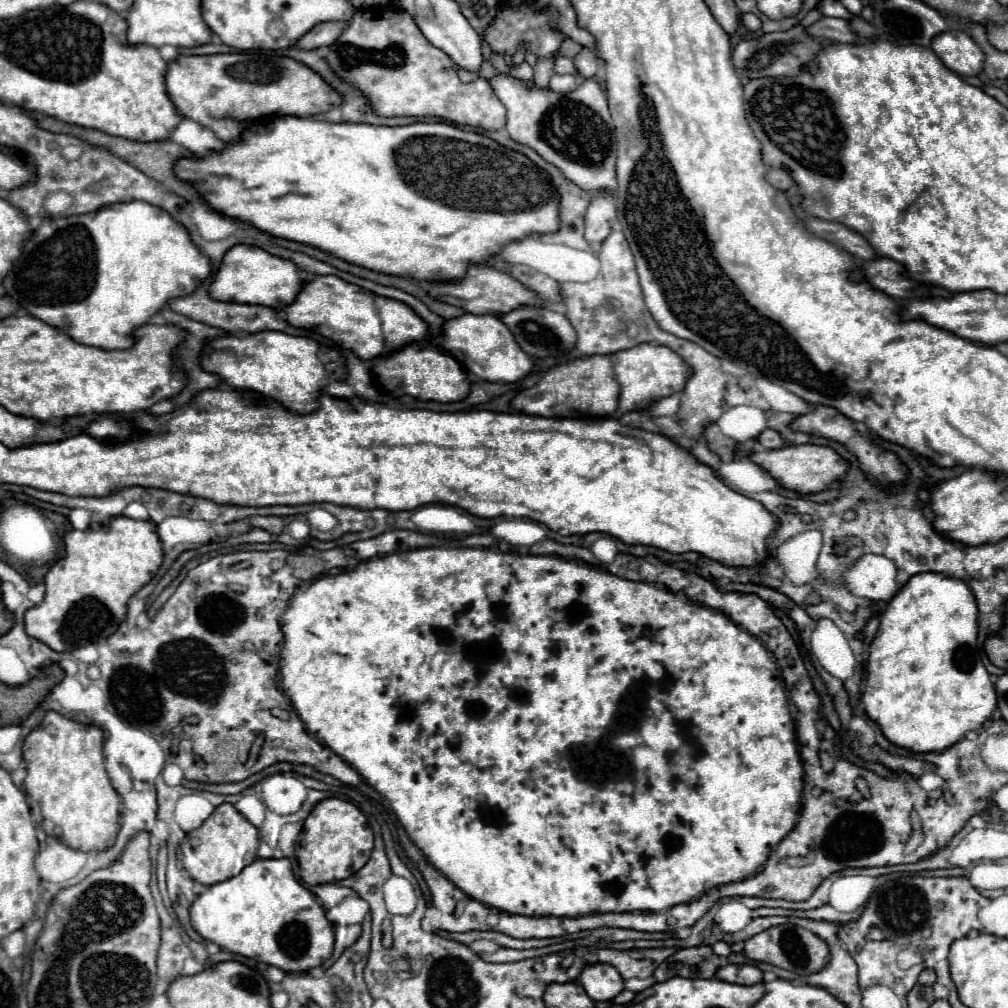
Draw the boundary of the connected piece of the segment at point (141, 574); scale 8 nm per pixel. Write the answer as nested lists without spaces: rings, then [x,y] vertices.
[[[115,516],[97,530],[71,530],[65,536],[65,556],[45,574],[43,604],[25,612],[25,632],[55,652],[109,638],[127,618],[129,598],[151,582],[161,562],[161,540],[149,520]]]

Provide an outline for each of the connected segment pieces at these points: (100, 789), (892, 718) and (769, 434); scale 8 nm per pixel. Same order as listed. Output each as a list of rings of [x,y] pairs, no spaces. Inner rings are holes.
[[[47,712],[41,726],[37,726],[23,742],[23,758],[27,762],[27,778],[23,782],[25,792],[37,800],[41,822],[39,826],[53,836],[67,844],[73,850],[91,852],[91,850],[107,850],[111,842],[115,842],[115,830],[119,830],[119,808],[121,796],[109,782],[103,764],[103,730],[93,724],[79,724],[73,722],[57,712]]]
[[[943,574],[913,576],[889,602],[881,614],[879,630],[869,646],[867,688],[863,704],[883,734],[901,748],[915,752],[933,752],[953,746],[967,732],[977,730],[997,708],[995,686],[981,662],[977,644],[977,604],[969,586]]]
[[[763,430],[761,432],[761,436],[757,438],[759,440],[759,444],[763,446],[763,448],[767,448],[767,450],[775,450],[775,448],[781,448],[781,446],[785,446],[785,442],[783,442],[783,438],[781,438],[781,434],[777,432],[777,430]]]

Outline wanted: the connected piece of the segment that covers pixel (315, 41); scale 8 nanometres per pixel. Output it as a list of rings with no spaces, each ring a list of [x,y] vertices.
[[[321,22],[315,28],[311,28],[299,42],[297,48],[305,48],[305,50],[313,50],[313,48],[321,48],[321,46],[329,46],[335,42],[335,38],[339,38],[339,34],[345,30],[349,22]]]

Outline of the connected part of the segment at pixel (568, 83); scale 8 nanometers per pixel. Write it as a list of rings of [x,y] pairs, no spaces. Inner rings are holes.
[[[555,74],[551,78],[549,86],[557,92],[571,92],[579,86],[579,82],[581,82],[581,78],[577,74]]]

